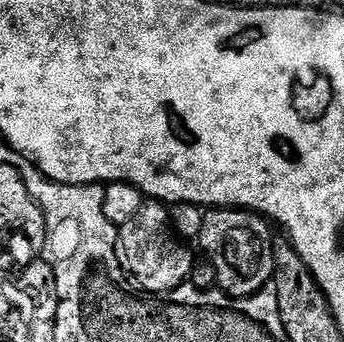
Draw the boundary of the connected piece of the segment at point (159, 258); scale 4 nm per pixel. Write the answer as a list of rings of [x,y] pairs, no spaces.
[[[146,201],[139,214],[117,232],[117,260],[122,276],[149,297],[167,295],[177,287],[186,286],[188,279],[185,278],[193,271],[193,255],[180,242],[184,243],[175,234],[170,208],[163,203]]]

